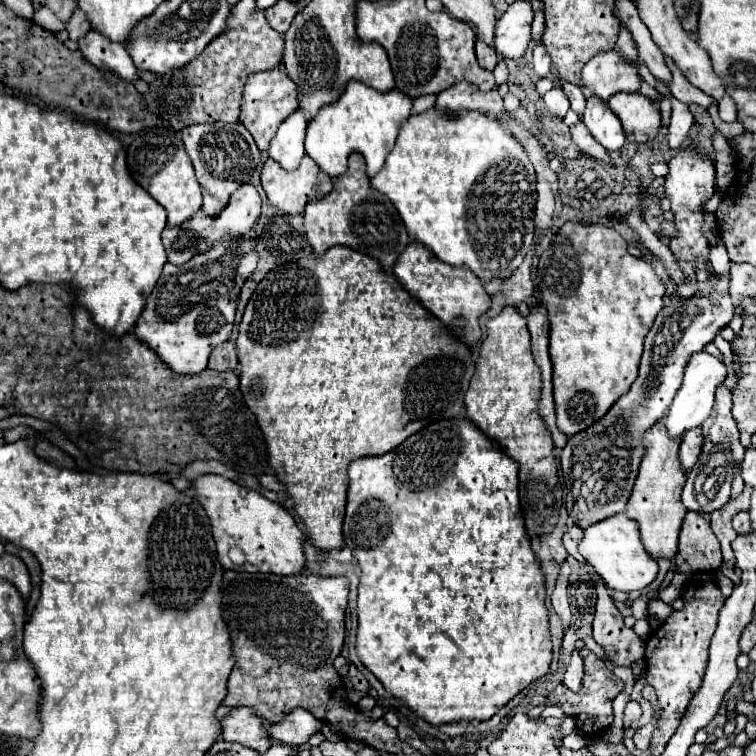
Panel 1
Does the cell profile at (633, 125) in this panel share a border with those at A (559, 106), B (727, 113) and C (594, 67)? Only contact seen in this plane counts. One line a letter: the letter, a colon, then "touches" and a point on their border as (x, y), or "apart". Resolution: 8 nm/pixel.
A: apart
B: apart
C: touches (621, 92)

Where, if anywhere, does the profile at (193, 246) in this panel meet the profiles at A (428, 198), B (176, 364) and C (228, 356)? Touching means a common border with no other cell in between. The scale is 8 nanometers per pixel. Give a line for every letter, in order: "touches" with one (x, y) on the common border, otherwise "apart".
A: apart
B: touches (207, 250)
C: apart

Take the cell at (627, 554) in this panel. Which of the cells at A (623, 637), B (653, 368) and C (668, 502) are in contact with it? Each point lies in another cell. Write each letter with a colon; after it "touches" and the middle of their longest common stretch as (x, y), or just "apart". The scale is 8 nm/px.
A: touches (600, 579)
B: touches (603, 518)
C: touches (640, 537)

